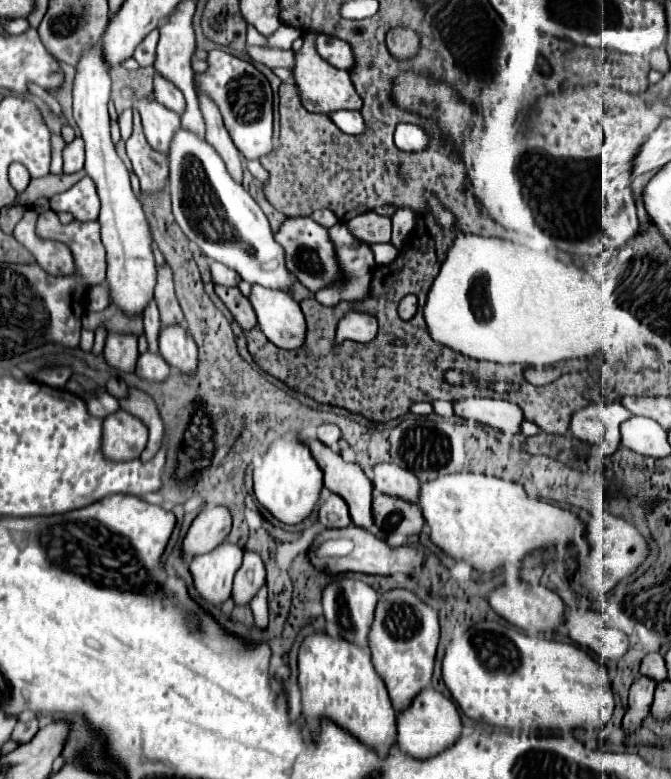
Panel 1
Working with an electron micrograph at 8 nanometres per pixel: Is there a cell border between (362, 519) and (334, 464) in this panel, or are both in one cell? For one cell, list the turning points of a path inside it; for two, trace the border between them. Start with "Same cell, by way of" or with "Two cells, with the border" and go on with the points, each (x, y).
Same cell, by way of (357, 492)

